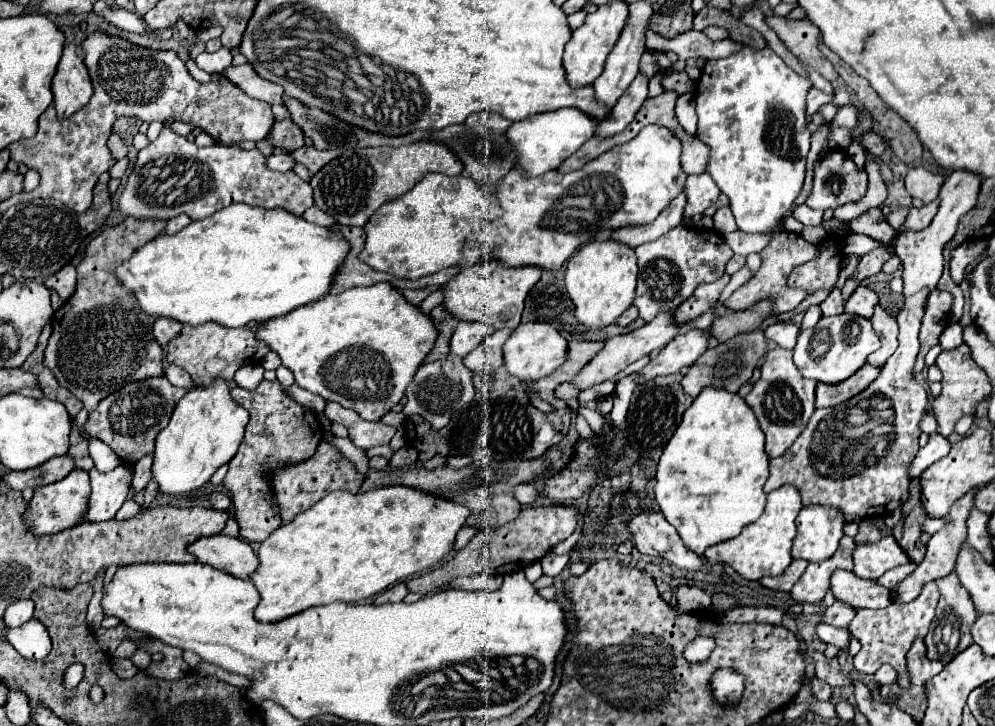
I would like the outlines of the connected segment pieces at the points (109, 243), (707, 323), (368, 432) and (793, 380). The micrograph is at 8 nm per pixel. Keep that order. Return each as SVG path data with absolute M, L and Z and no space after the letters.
M126 218L118 226L108 226L96 234L78 262L78 284L74 296L62 304L52 316L52 336L44 352L44 366L52 370L58 384L80 398L88 412L96 410L98 402L120 390L124 384L146 380L164 374L164 351L152 336L156 318L140 310L126 288L116 284L112 268L140 246L156 238L166 226L166 220L132 220Z
M710 308L708 312L704 312L704 314L700 314L692 324L688 324L690 328L710 328L712 326L712 316L716 316L716 310L714 308Z
M330 400L324 406L324 414L332 422L338 422L338 424L346 426L348 432L350 432L350 440L358 448L364 448L364 450L380 446L380 444L388 444L392 440L392 436L396 434L394 426L386 426L382 422L362 420L354 410L346 410L344 406L340 406L336 402L330 402Z
M774 348L766 354L766 360L762 364L762 376L754 384L752 392L746 396L748 406L756 412L756 418L760 420L760 428L766 434L766 454L768 458L782 456L792 442L800 436L800 432L806 428L810 416L814 414L814 398L816 398L816 380L804 378L794 360L792 350L786 348Z

